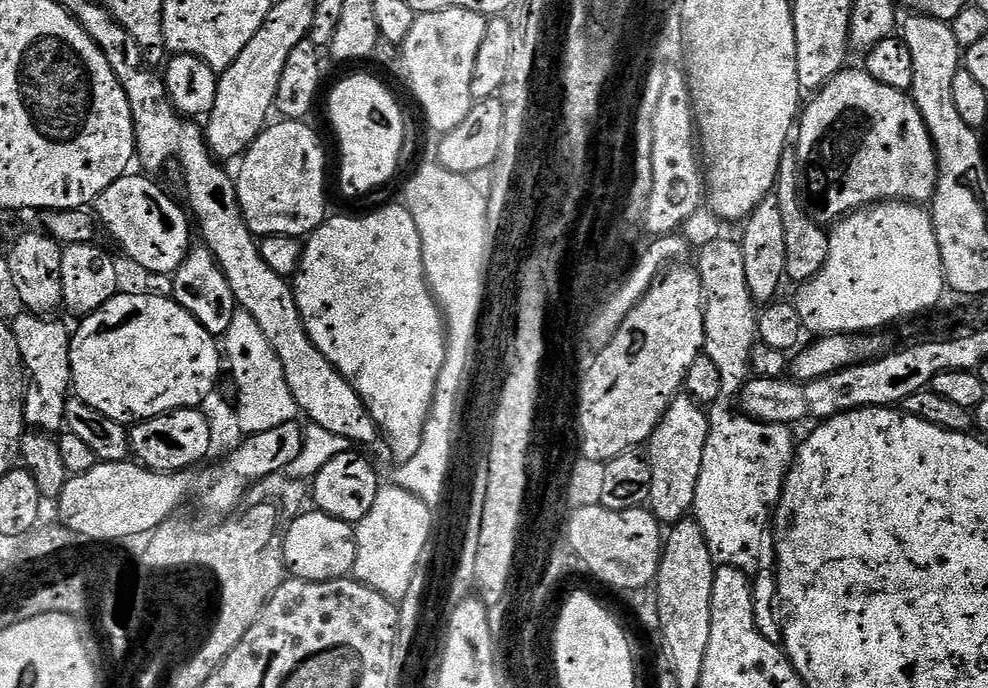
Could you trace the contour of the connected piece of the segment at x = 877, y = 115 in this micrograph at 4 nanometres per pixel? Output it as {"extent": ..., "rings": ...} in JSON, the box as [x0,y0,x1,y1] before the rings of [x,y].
{"extent":[794,67,936,226],"rings":[[[845,67],[834,79],[828,81],[819,92],[811,97],[812,100],[803,105],[798,116],[798,131],[794,136],[794,148],[796,144],[796,156],[800,159],[800,200],[804,203],[803,211],[821,226],[831,226],[837,220],[843,220],[852,212],[860,208],[866,208],[870,204],[883,204],[885,200],[903,200],[921,206],[927,205],[936,192],[936,152],[932,146],[932,139],[926,130],[926,124],[916,104],[912,101],[908,92],[894,90],[894,86],[882,86],[863,67]]]}

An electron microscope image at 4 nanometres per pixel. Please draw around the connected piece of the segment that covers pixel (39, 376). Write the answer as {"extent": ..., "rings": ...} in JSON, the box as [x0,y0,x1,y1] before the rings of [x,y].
{"extent":[10,312,72,433],"rings":[[[21,312],[10,324],[26,373],[24,393],[25,425],[35,431],[59,433],[65,425],[65,406],[70,396],[72,371],[69,346],[71,331],[56,318]]]}

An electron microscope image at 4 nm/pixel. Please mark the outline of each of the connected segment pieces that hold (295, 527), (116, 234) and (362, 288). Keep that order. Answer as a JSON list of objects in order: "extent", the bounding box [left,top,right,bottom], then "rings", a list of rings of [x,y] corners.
[{"extent":[284,510,357,582],"rings":[[[319,510],[311,511],[301,513],[288,528],[287,537],[284,539],[284,560],[287,571],[295,579],[314,582],[347,577],[357,558],[353,525]]]},{"extent":[94,174,194,277],"rings":[[[144,174],[132,175],[119,176],[113,184],[106,186],[106,190],[102,190],[102,194],[94,201],[95,219],[138,267],[165,277],[175,274],[180,269],[180,263],[188,257],[192,236],[194,240],[189,213],[181,205],[180,209],[152,181],[155,179]]]},{"extent":[294,202,448,462],"rings":[[[396,202],[389,208],[380,208],[377,212],[370,213],[369,216],[329,215],[324,223],[319,228],[315,228],[307,237],[304,244],[304,255],[300,258],[300,271],[294,277],[294,291],[298,310],[302,314],[304,325],[314,346],[318,346],[318,350],[322,350],[324,357],[348,379],[350,386],[354,386],[354,390],[362,398],[362,402],[368,407],[368,412],[374,418],[379,435],[388,443],[393,458],[396,459],[396,462],[414,458],[414,454],[418,454],[418,446],[422,446],[422,434],[428,421],[428,411],[434,398],[438,374],[442,370],[442,362],[446,358],[448,337],[440,306],[436,303],[436,297],[432,295],[431,288],[428,287],[428,279],[424,273],[424,263],[422,262],[422,238],[418,238],[418,226],[414,226],[414,218],[410,218],[410,210],[405,208],[403,203]]]}]

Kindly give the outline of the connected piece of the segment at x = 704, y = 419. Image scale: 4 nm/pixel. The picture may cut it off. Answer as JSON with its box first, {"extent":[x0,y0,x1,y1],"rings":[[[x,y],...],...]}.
{"extent":[646,394,708,526],"rings":[[[680,394],[670,402],[663,418],[652,431],[646,445],[652,483],[648,504],[661,525],[671,526],[691,513],[702,469],[707,434],[708,412],[687,394]]]}

